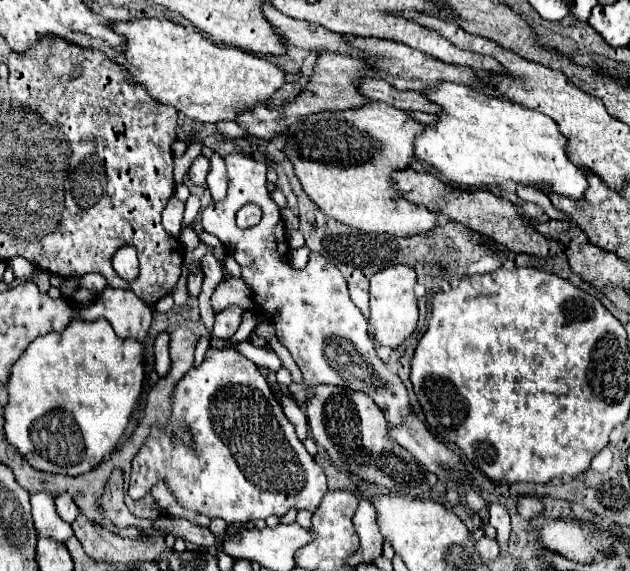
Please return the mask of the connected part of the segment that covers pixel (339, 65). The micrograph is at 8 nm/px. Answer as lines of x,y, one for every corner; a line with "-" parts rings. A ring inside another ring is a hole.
322,52
316,60
310,82
306,84
306,90
296,98
296,102
286,104
282,112
286,116
310,116
324,110
334,112
334,110
344,110
344,108
362,108
370,104
370,100
366,100
366,96
358,92
358,80
364,76
370,76
370,72
366,72
366,64
362,64
362,60
346,56
346,54

